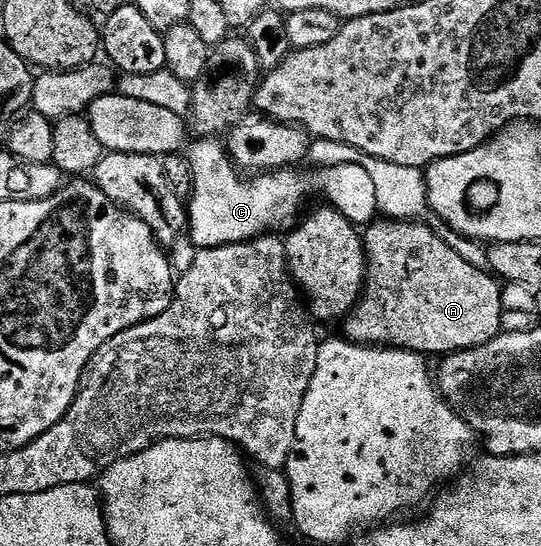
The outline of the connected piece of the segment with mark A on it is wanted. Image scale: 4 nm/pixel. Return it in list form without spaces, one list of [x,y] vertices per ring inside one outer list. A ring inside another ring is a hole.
[[[378,219],[373,223],[365,226],[364,240],[366,249],[366,260],[369,261],[366,273],[366,284],[364,296],[358,302],[354,309],[341,322],[345,340],[353,341],[356,345],[368,345],[371,347],[393,347],[395,349],[411,349],[414,353],[431,355],[449,355],[459,353],[465,349],[475,349],[484,343],[488,343],[493,337],[503,332],[502,317],[504,310],[502,308],[502,291],[503,286],[500,284],[497,276],[491,275],[487,270],[480,267],[472,267],[468,259],[460,259],[460,255],[433,228],[429,229],[429,224],[419,223],[416,221],[395,221],[393,219]]]

